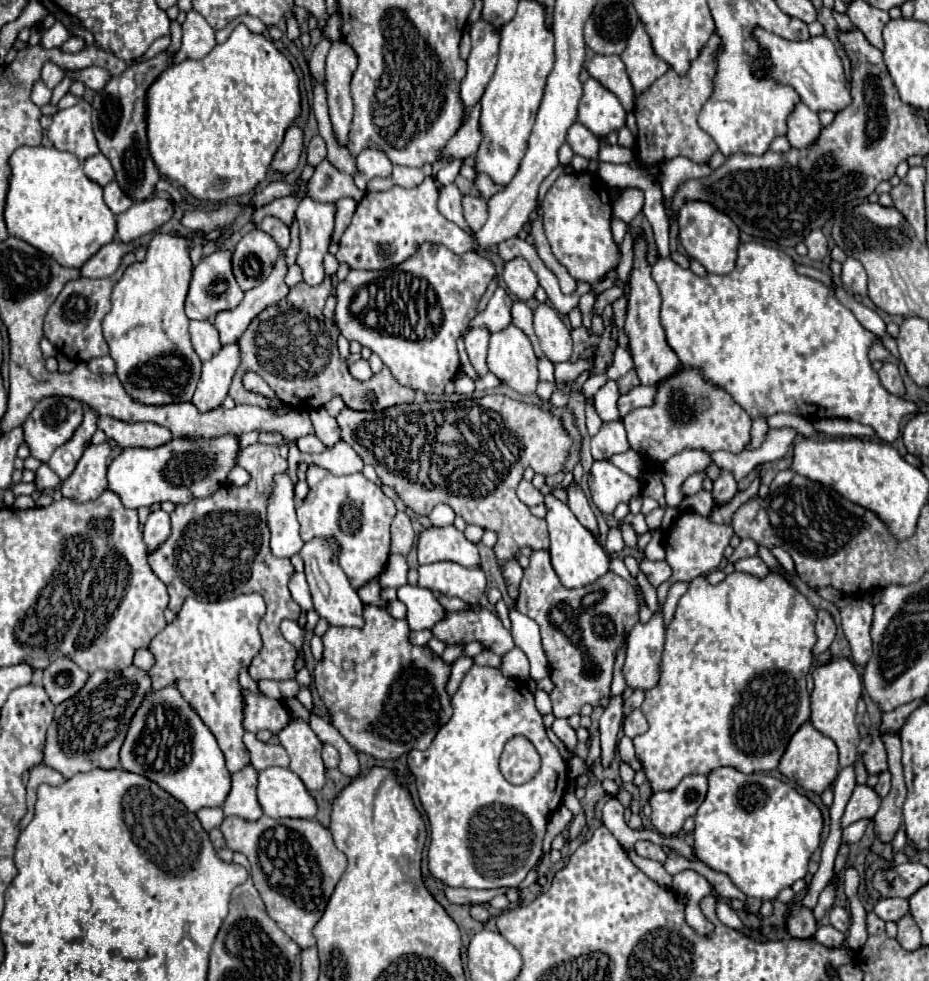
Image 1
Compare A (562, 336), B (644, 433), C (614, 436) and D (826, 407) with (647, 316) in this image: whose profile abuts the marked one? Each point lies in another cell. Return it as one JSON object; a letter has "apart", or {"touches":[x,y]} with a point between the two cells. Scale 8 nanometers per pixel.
{"A":"apart","B":{"touches":[667,376]},"C":"apart","D":{"touches":[660,317]}}

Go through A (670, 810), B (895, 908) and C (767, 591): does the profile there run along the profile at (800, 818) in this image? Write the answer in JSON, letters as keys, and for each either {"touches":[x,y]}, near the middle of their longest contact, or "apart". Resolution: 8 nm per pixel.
{"A":{"touches":[704,797]},"B":"apart","C":{"touches":[737,769]}}

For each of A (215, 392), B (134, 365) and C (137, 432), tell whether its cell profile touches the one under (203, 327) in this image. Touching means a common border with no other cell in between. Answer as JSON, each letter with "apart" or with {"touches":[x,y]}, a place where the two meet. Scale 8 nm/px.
{"A":{"touches":[214,355]},"B":{"touches":[191,342]},"C":"apart"}

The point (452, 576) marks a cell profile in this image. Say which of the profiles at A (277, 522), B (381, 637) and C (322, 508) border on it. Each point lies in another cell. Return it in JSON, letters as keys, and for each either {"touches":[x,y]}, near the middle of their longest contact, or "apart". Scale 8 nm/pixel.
{"A":"apart","B":"apart","C":"apart"}

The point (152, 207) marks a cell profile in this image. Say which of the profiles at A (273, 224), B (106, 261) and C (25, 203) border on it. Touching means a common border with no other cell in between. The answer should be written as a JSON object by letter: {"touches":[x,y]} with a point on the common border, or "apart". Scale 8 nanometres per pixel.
{"A":"apart","B":{"touches":[123,242]},"C":{"touches":[116,227]}}

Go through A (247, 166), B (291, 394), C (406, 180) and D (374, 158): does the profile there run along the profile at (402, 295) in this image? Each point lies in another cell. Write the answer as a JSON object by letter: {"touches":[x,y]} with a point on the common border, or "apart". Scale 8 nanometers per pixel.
{"A":"apart","B":{"touches":[399,383]},"C":"apart","D":"apart"}

